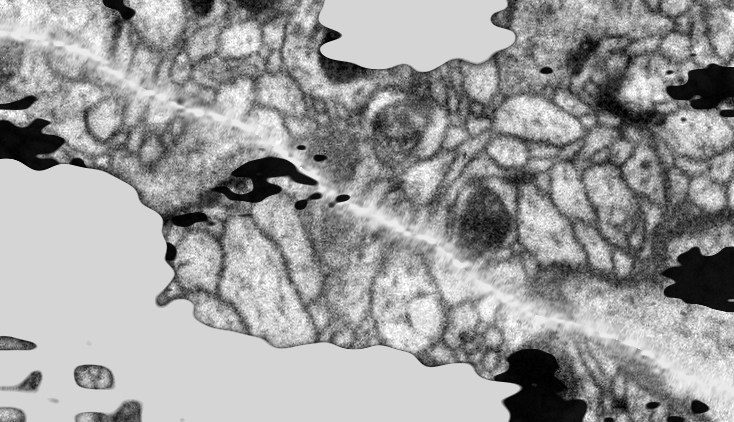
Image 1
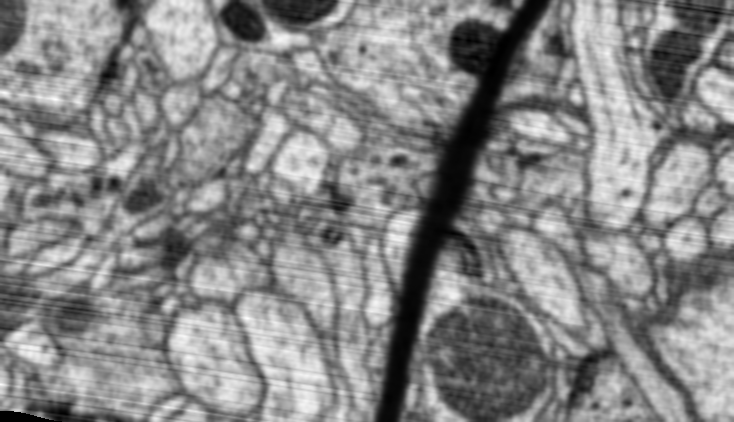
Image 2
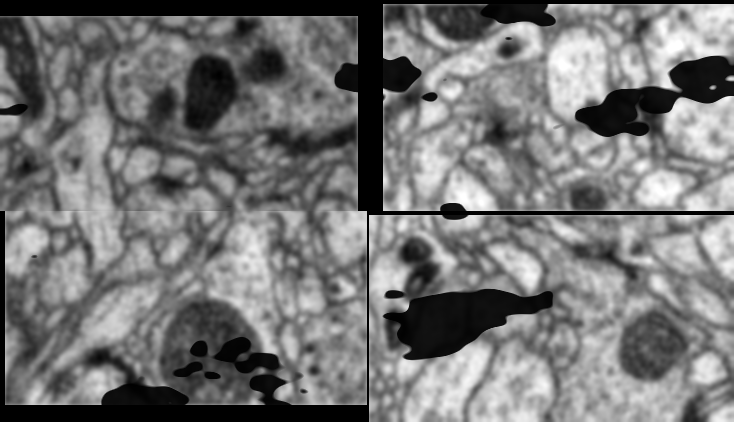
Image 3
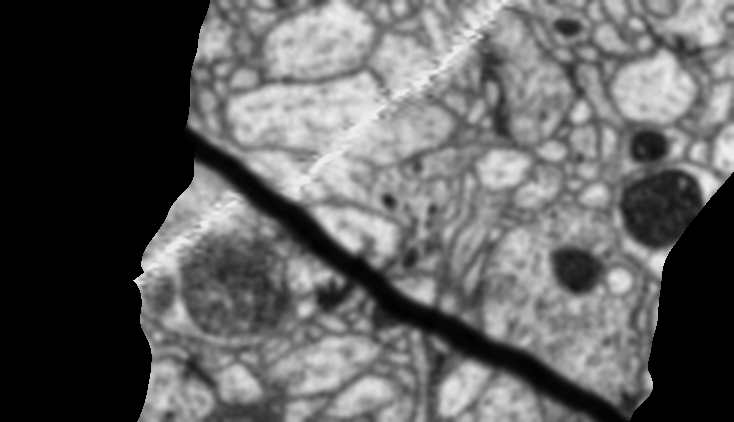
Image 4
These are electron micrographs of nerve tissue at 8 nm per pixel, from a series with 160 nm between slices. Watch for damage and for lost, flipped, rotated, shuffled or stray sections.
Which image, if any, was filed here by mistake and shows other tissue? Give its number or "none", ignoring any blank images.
none

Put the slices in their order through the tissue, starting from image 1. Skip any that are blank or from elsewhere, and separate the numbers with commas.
1, 4, 2, 3

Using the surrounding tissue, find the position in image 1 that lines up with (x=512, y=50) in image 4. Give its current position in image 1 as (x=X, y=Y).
(x=188, y=188)

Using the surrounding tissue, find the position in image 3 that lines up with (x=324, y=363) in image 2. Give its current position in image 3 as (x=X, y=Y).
(x=418, y=374)

